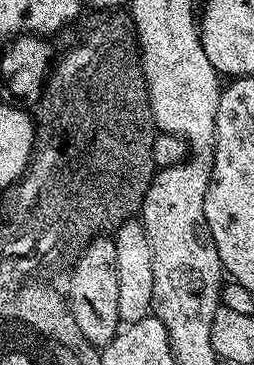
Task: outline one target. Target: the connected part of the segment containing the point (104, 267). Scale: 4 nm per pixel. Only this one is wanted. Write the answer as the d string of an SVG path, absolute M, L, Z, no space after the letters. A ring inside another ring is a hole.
M114 235L94 236L89 246L85 246L70 271L66 296L69 305L72 306L72 316L77 320L77 326L80 327L84 338L96 349L106 348L109 341L121 331L117 310L119 275L117 275L117 246Z

